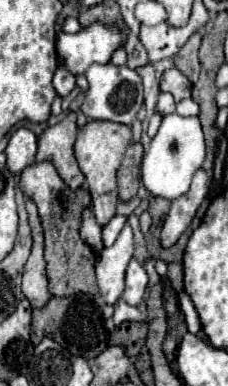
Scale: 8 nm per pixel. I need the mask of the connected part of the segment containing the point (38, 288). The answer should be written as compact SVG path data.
M27 199L27 213L29 213L31 233L33 233L33 251L31 251L31 257L25 265L21 291L33 307L43 307L49 301L45 259L43 259L43 229L41 229L41 221L37 215L37 207L31 199Z

